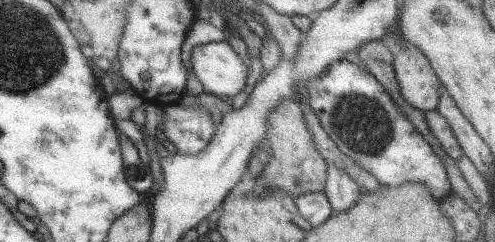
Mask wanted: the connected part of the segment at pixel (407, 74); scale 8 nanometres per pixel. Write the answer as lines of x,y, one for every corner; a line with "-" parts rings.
409,43
393,56
393,70
400,95
420,111
434,110
440,85
425,55

